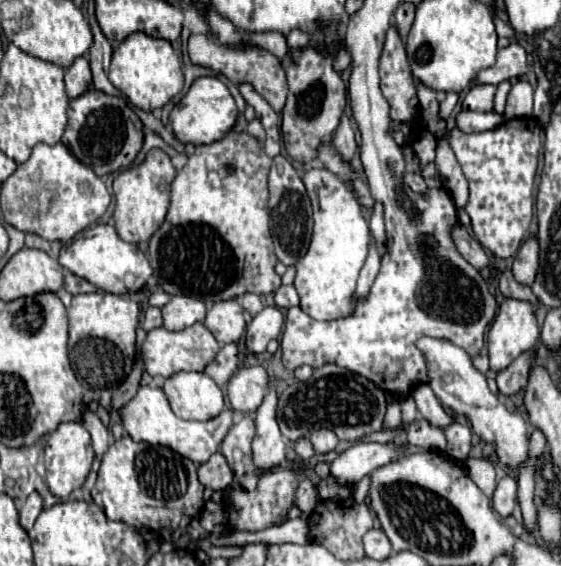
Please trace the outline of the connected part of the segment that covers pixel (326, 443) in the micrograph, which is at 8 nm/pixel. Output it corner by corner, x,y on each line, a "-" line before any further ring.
321,428
321,430
311,432
311,438
309,440
311,440
311,444
313,444
313,448
315,448
317,454
327,454
327,452
335,450
335,446
339,442
339,438
335,436
335,432
331,432
327,428

